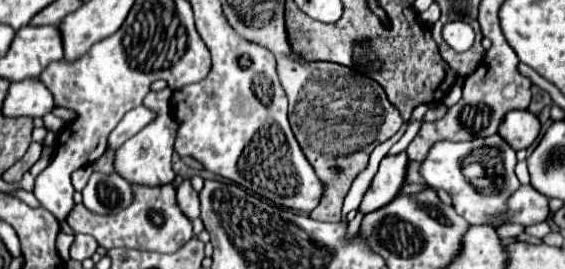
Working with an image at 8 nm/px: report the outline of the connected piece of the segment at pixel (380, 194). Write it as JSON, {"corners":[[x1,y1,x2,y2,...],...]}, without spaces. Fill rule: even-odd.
{"corners":[[405,151,397,155,387,155,379,165,379,171,369,191,365,193,359,211,371,213,375,209,381,209,381,205,389,205,399,193,399,187,403,185,403,179,407,175,407,165,409,165,409,159]]}

